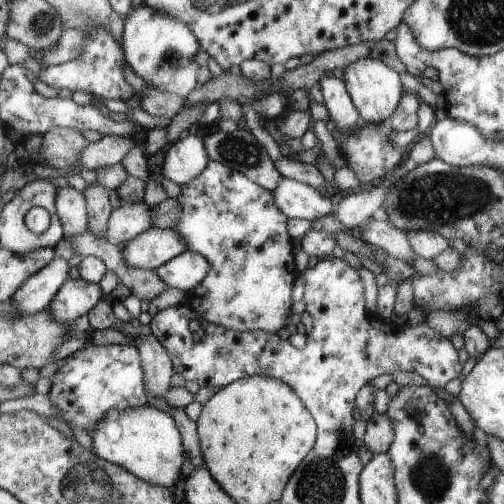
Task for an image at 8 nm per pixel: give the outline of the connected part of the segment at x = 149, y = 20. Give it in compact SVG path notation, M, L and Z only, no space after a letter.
M141 3L129 10L124 23L122 48L126 64L146 82L146 86L186 98L198 84L198 66L192 56L200 50L201 44L192 31L180 20Z

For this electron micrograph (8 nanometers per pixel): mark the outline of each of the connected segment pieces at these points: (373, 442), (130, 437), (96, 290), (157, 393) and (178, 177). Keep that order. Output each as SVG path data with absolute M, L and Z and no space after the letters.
M375 412L367 421L363 444L374 455L388 452L394 442L394 424L387 413Z
M148 404L126 410L110 408L110 412L92 426L89 435L95 454L105 461L124 468L148 484L172 488L184 462L185 448L182 448L180 433L177 422L168 413Z
M83 278L68 279L48 306L50 316L60 324L70 321L73 316L88 313L102 298L99 283L89 283Z
M141 334L137 347L141 350L142 368L145 369L146 390L153 397L166 398L171 388L170 378L175 373L166 348L154 334Z
M185 133L175 143L166 145L164 153L162 174L182 185L200 176L211 161L204 138L194 134Z

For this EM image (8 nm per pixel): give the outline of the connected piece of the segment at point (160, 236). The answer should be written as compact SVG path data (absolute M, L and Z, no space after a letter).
M152 227L138 234L134 240L128 241L126 248L122 251L122 260L130 268L156 270L186 251L188 251L186 244L182 242L180 234L174 228Z

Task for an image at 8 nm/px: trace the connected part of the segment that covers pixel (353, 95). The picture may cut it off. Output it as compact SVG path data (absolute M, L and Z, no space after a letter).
M361 58L343 68L344 82L348 96L352 99L354 108L358 110L363 122L372 124L387 124L397 111L398 103L406 92L402 87L399 73L385 62L371 58Z

